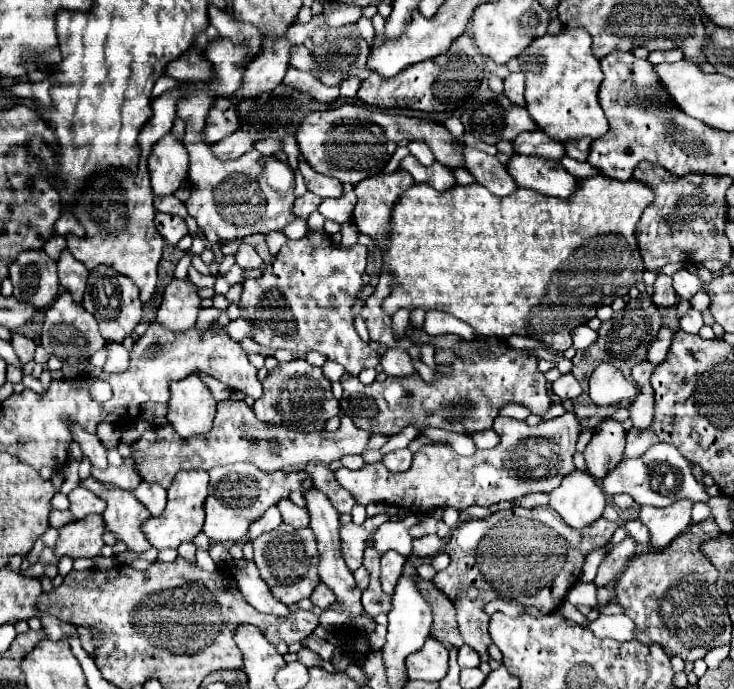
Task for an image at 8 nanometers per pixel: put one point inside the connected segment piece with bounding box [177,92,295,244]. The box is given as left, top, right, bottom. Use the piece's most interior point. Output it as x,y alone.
254,193

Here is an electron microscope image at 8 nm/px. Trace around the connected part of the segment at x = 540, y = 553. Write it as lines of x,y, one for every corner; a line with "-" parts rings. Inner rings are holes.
535,508
533,512
521,512
515,516
537,518
541,524
553,528
557,534
541,526
533,534
515,534
509,538
505,530
497,524
487,526
487,530
481,532
479,520
467,520
453,530
453,542
449,538
449,542
445,544
445,552
449,554
451,564
443,572
435,574
433,584
455,604
461,638
467,646
479,652
483,662
489,660
487,644
491,642
487,634
489,616
483,612
485,602
501,598
507,602
517,602
521,606
535,606
543,614
553,612
563,602
567,590
579,580
587,552
605,546
617,528
617,522
599,518
599,522
593,522
583,530
575,530
567,526
555,512
547,512
551,510
-
539,546
549,546
549,550
535,550

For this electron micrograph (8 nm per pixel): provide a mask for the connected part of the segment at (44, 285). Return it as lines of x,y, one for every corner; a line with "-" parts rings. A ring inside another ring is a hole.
43,250
21,252
9,268
15,296
37,308
49,306
59,294
57,264
-
27,284
33,286
29,288

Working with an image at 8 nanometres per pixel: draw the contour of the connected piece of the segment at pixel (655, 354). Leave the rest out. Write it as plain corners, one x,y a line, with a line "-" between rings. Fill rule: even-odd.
661,326
655,342
649,346
649,352
647,352
647,358
653,362
653,364
661,364
671,348
671,342
673,342
673,330
667,328
667,326

